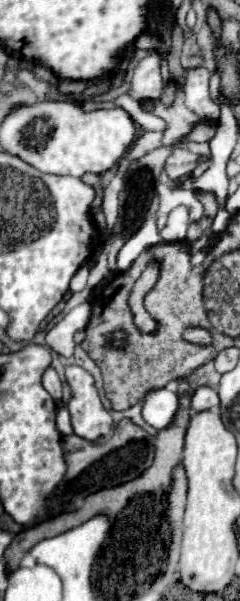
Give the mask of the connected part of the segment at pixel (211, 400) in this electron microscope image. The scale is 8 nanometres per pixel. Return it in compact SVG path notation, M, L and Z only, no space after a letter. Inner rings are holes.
M199 386L193 394L193 400L191 400L191 406L193 410L213 410L213 408L219 408L219 396L213 388L209 386Z

